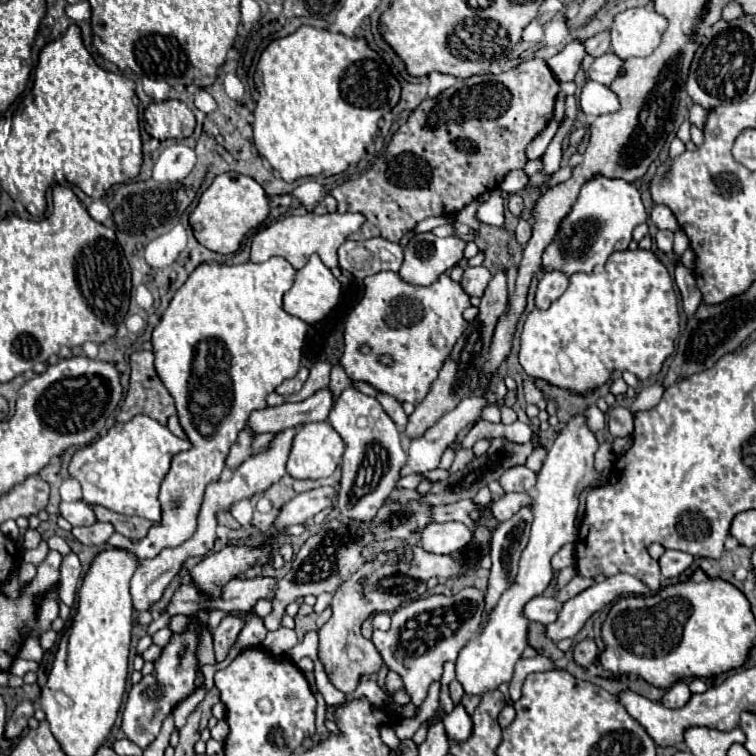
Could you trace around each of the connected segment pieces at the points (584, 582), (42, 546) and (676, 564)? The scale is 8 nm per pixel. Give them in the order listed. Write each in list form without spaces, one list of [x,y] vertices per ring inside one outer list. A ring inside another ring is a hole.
[[[575,575],[559,593],[557,593],[557,601],[561,601],[561,603],[565,603],[567,599],[571,599],[573,595],[577,595],[577,593],[581,593],[585,587],[591,587],[593,585],[593,579],[585,579],[585,577],[579,577],[579,575]]]
[[[41,541],[37,549],[31,549],[31,551],[25,551],[25,553],[23,553],[23,561],[25,561],[25,563],[33,563],[35,567],[39,567],[39,565],[45,561],[47,553],[49,553],[49,547],[47,547],[45,541]]]
[[[665,551],[659,557],[659,567],[663,577],[679,577],[691,563],[693,563],[693,557],[683,551]]]

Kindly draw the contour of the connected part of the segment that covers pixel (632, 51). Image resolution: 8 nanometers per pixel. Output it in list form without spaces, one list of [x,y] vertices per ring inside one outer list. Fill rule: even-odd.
[[[651,5],[619,13],[611,27],[611,51],[621,57],[647,57],[661,41],[661,15]]]

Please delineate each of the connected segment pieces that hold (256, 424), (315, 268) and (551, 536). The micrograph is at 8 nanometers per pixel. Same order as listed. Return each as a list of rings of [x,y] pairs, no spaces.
[[[323,387],[299,403],[283,403],[283,405],[253,411],[247,425],[257,435],[267,431],[275,433],[275,431],[299,427],[309,421],[327,421],[331,407],[333,407],[333,391],[329,387]]]
[[[313,255],[307,265],[297,271],[293,287],[283,297],[283,309],[307,325],[315,325],[329,315],[337,305],[339,295],[341,283],[321,263],[321,259]]]
[[[577,413],[573,415],[565,427],[559,431],[557,439],[547,451],[547,457],[543,461],[543,467],[537,473],[537,485],[533,489],[533,527],[531,527],[531,539],[525,547],[521,561],[519,561],[519,573],[509,587],[495,609],[489,613],[489,621],[485,623],[479,637],[473,637],[459,653],[457,659],[457,675],[455,679],[463,685],[467,695],[483,695],[487,691],[495,691],[501,683],[507,683],[513,675],[513,667],[517,659],[521,657],[523,649],[527,647],[527,625],[529,621],[523,617],[523,605],[541,595],[543,589],[553,581],[553,569],[551,569],[551,557],[565,545],[577,539],[577,527],[575,527],[575,515],[579,505],[579,493],[587,485],[599,485],[601,473],[593,469],[593,455],[597,451],[599,443],[595,439],[595,433],[587,425],[587,417]]]

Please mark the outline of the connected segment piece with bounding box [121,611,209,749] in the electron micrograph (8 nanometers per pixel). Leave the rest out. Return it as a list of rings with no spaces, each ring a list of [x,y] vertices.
[[[199,611],[193,613],[191,617],[193,617],[193,623],[189,623],[187,629],[181,633],[173,633],[167,647],[163,647],[161,657],[155,661],[153,673],[145,675],[137,685],[133,685],[127,695],[127,703],[123,707],[123,717],[121,717],[121,729],[127,735],[127,739],[137,743],[141,749],[153,743],[153,739],[161,729],[163,719],[197,689],[195,679],[197,679],[197,673],[201,671],[197,649],[203,639],[201,629],[209,631],[209,625],[199,619]]]

